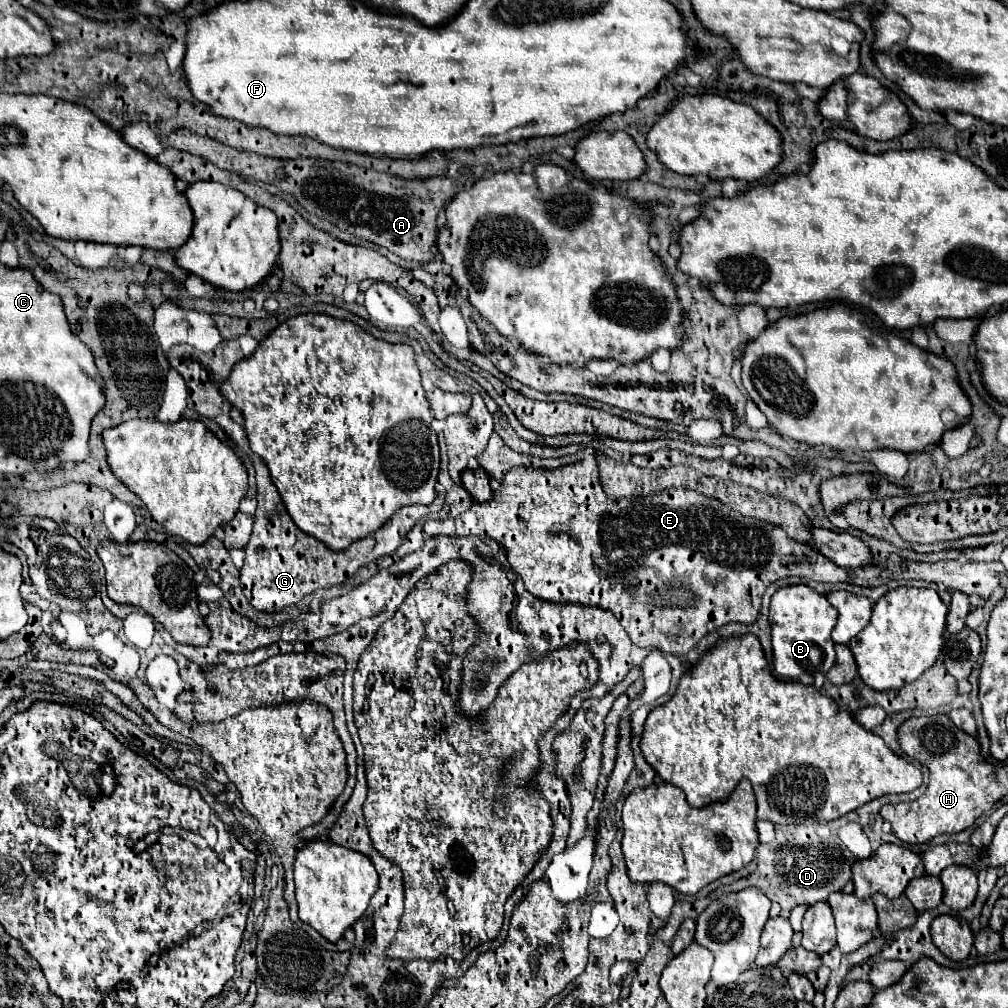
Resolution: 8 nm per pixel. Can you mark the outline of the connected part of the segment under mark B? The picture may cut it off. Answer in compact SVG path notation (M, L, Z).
M796 584L780 588L770 602L770 630L772 630L772 656L774 656L774 672L780 678L798 680L804 676L812 676L814 672L826 674L834 660L834 642L830 638L832 628L836 626L838 612L824 600L822 594L812 590L810 586Z

